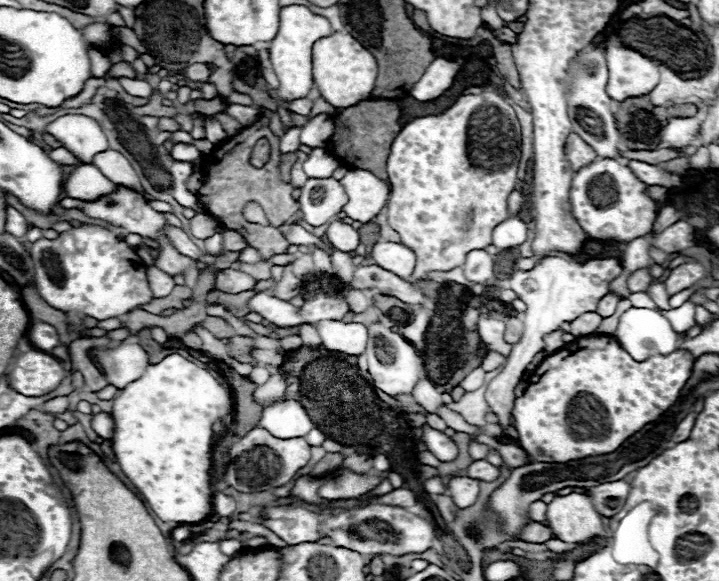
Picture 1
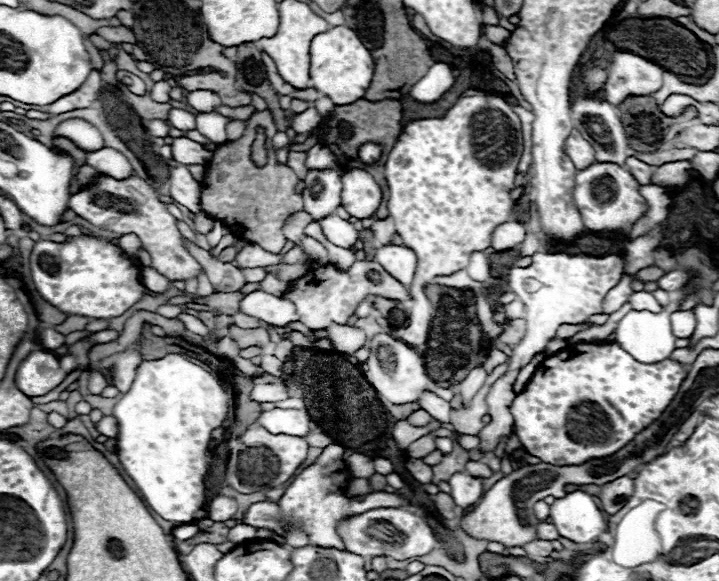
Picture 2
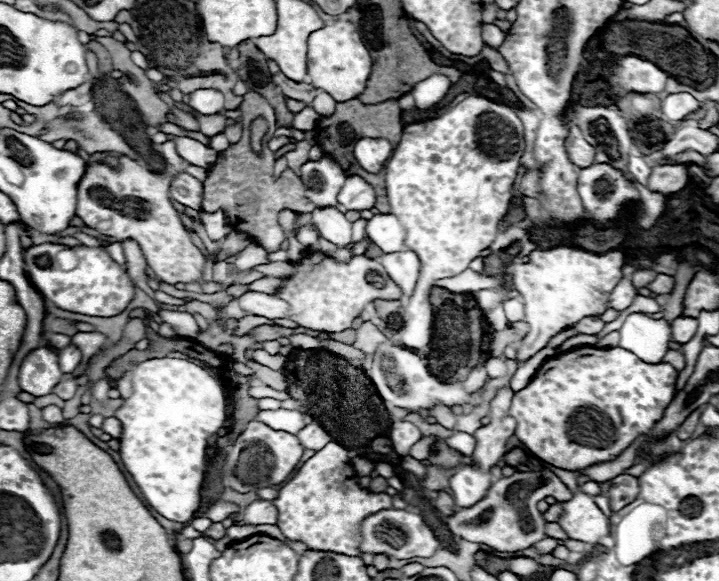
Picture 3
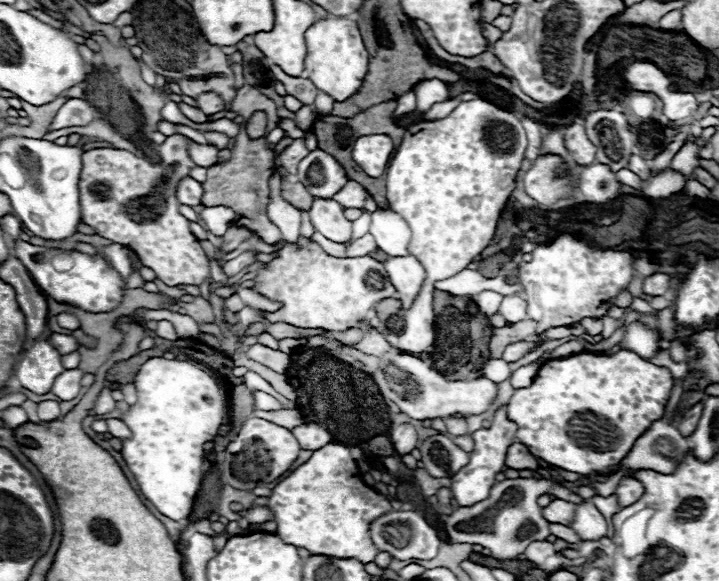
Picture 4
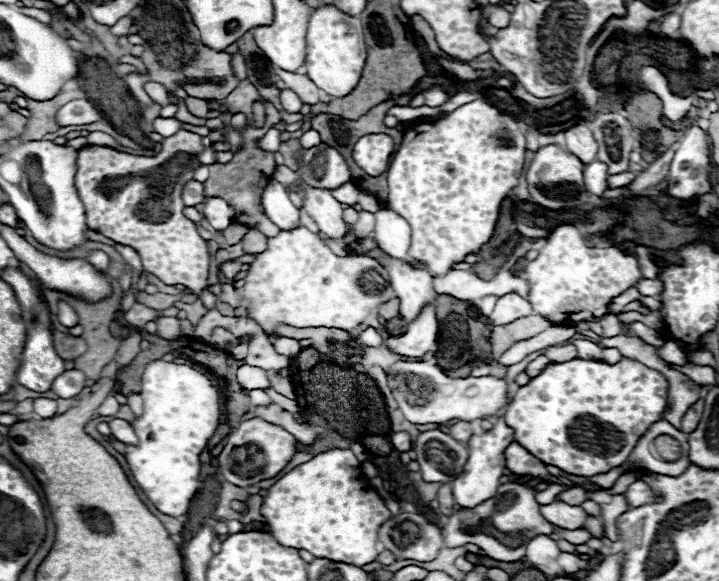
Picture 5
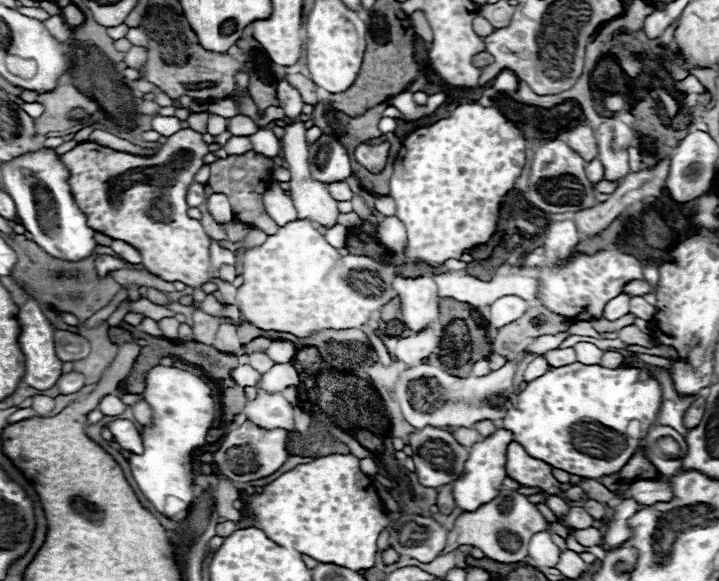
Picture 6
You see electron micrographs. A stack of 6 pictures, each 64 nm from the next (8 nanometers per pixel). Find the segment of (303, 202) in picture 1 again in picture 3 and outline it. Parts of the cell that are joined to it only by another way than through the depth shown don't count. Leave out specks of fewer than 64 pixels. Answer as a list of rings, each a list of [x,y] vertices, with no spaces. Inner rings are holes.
[[[326,156],[320,162],[306,162],[300,178],[306,188],[306,198],[316,208],[326,208],[338,204],[336,196],[344,186],[346,172],[330,156]]]

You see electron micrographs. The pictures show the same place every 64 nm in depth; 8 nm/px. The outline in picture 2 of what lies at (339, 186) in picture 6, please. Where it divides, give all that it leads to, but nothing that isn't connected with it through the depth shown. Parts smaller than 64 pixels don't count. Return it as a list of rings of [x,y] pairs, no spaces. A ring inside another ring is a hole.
[[[350,170],[342,176],[342,206],[344,210],[358,218],[370,218],[380,202],[382,202],[382,188],[366,170]]]

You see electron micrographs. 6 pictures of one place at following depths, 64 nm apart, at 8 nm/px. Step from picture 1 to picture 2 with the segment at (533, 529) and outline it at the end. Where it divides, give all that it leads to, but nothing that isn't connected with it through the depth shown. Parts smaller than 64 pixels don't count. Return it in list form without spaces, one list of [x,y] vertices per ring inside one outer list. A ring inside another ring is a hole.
[[[540,522],[536,526],[536,534],[538,534],[538,540],[558,540],[560,538],[554,524],[546,524],[546,522]]]

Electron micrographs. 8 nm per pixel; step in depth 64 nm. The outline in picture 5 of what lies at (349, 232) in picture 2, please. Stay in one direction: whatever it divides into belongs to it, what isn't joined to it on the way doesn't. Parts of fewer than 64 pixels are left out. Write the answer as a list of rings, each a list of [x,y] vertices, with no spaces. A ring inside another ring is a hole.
[[[300,180],[298,184],[306,192],[306,198],[302,202],[302,212],[306,212],[318,224],[322,234],[334,240],[342,240],[350,230],[350,226],[342,220],[342,204],[334,200],[328,190],[310,188]]]

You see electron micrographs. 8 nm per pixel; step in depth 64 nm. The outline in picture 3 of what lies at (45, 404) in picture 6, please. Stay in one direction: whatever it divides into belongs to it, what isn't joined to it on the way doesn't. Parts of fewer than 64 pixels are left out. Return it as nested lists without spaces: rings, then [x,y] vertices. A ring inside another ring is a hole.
[[[48,406],[48,408],[44,408],[44,410],[42,410],[42,418],[44,418],[46,422],[50,422],[52,426],[64,422],[64,418],[62,418],[62,410],[56,408],[56,406]]]

